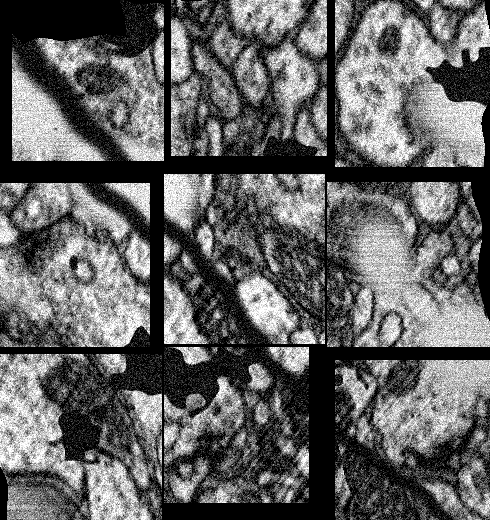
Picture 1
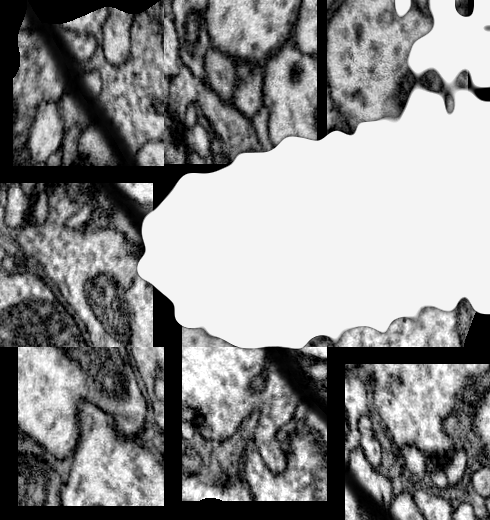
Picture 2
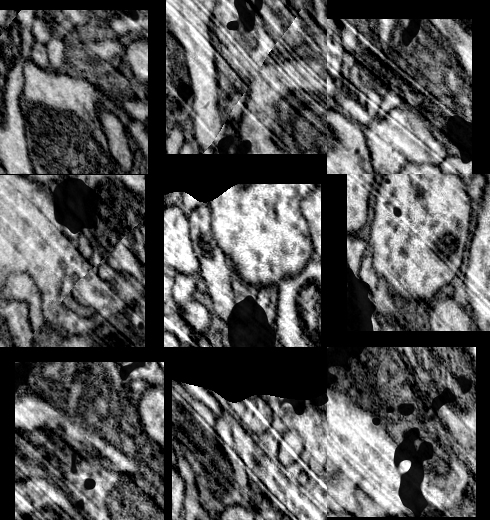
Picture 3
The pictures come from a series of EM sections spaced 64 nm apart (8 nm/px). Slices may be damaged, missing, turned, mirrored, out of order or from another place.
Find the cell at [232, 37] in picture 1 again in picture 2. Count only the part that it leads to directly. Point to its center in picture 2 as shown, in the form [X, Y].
[222, 78]

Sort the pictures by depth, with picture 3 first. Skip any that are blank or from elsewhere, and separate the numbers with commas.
3, 2, 1

